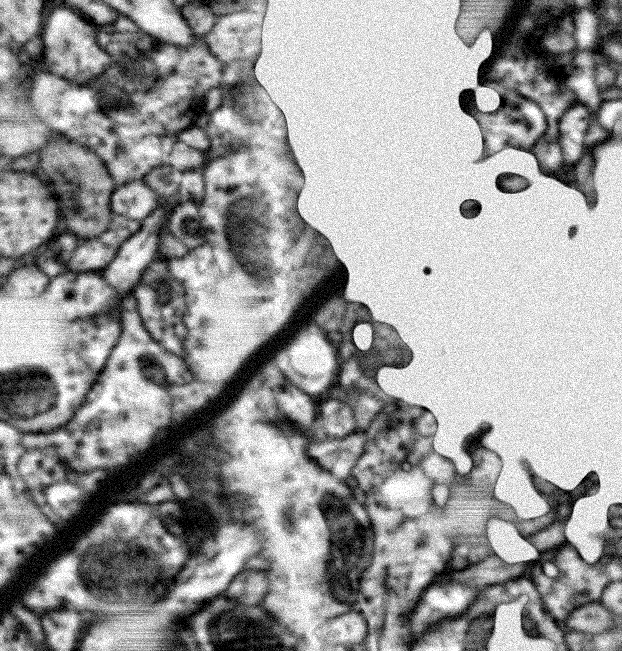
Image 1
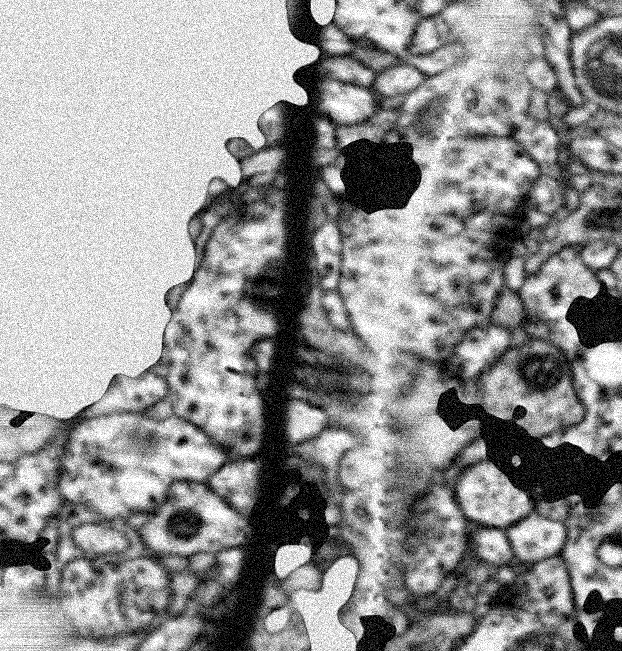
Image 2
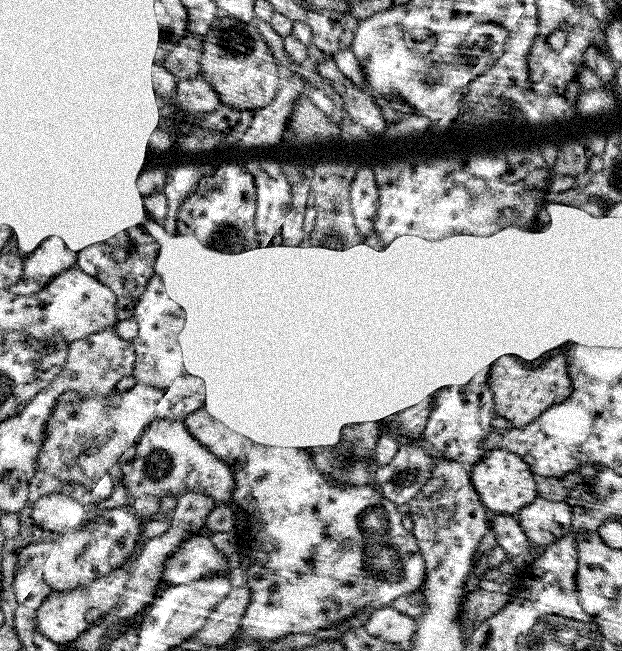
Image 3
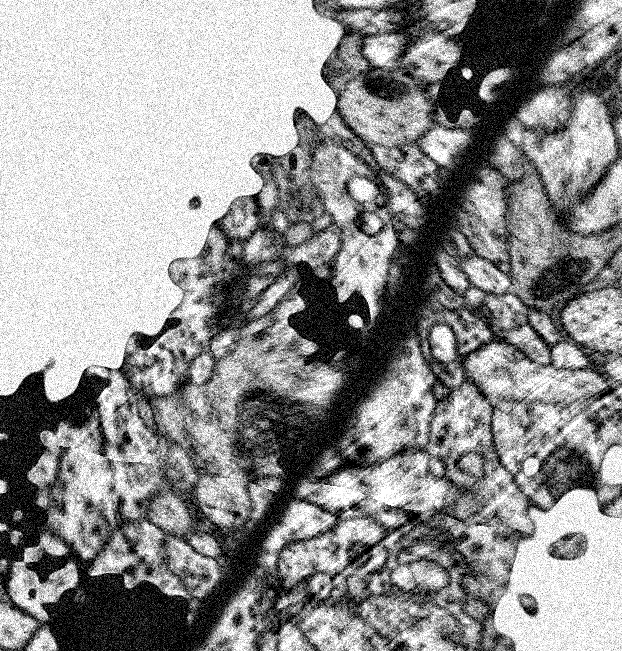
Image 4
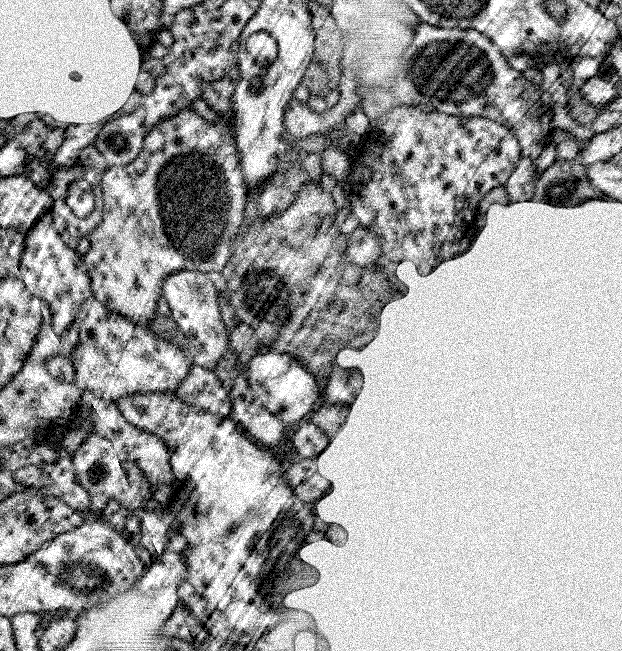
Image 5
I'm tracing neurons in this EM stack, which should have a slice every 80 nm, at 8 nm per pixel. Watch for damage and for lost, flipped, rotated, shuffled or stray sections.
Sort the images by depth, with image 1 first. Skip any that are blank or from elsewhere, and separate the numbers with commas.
1, 5, 4, 3, 2

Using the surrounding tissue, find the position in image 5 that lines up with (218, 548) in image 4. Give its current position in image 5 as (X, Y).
(303, 441)

